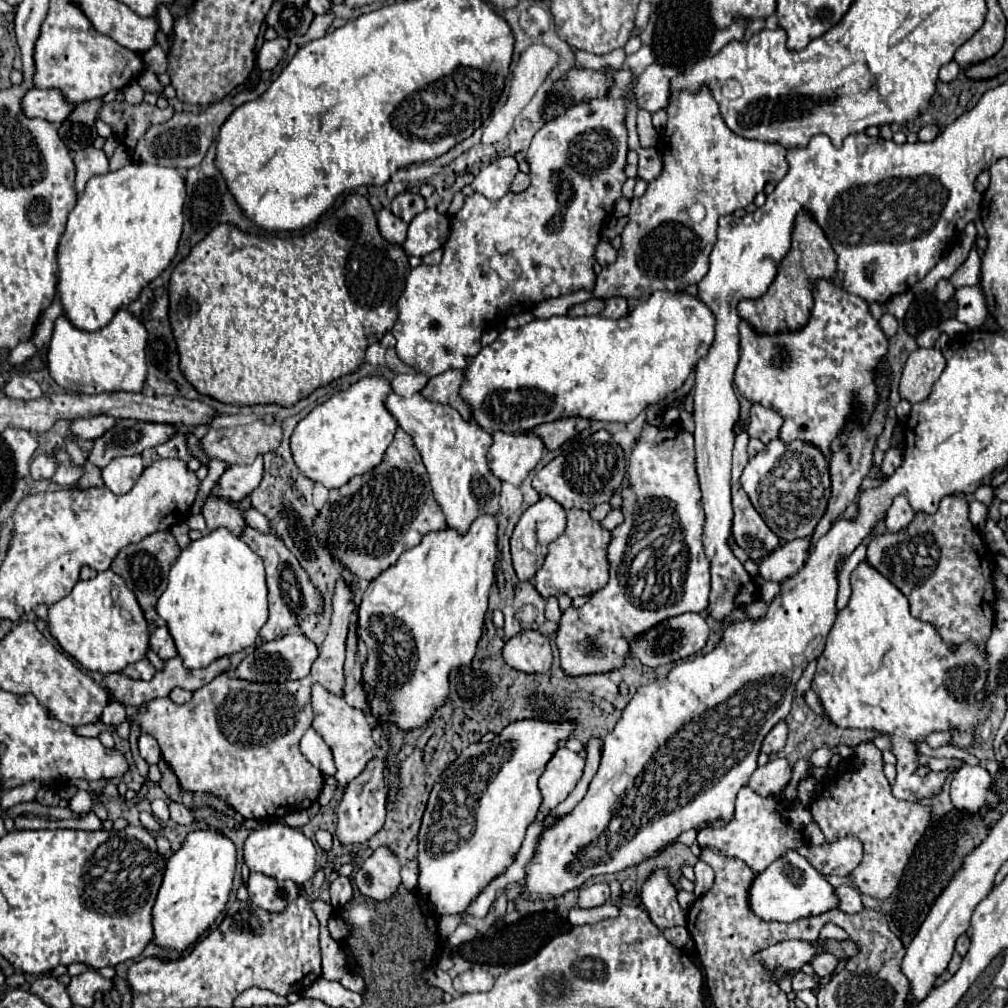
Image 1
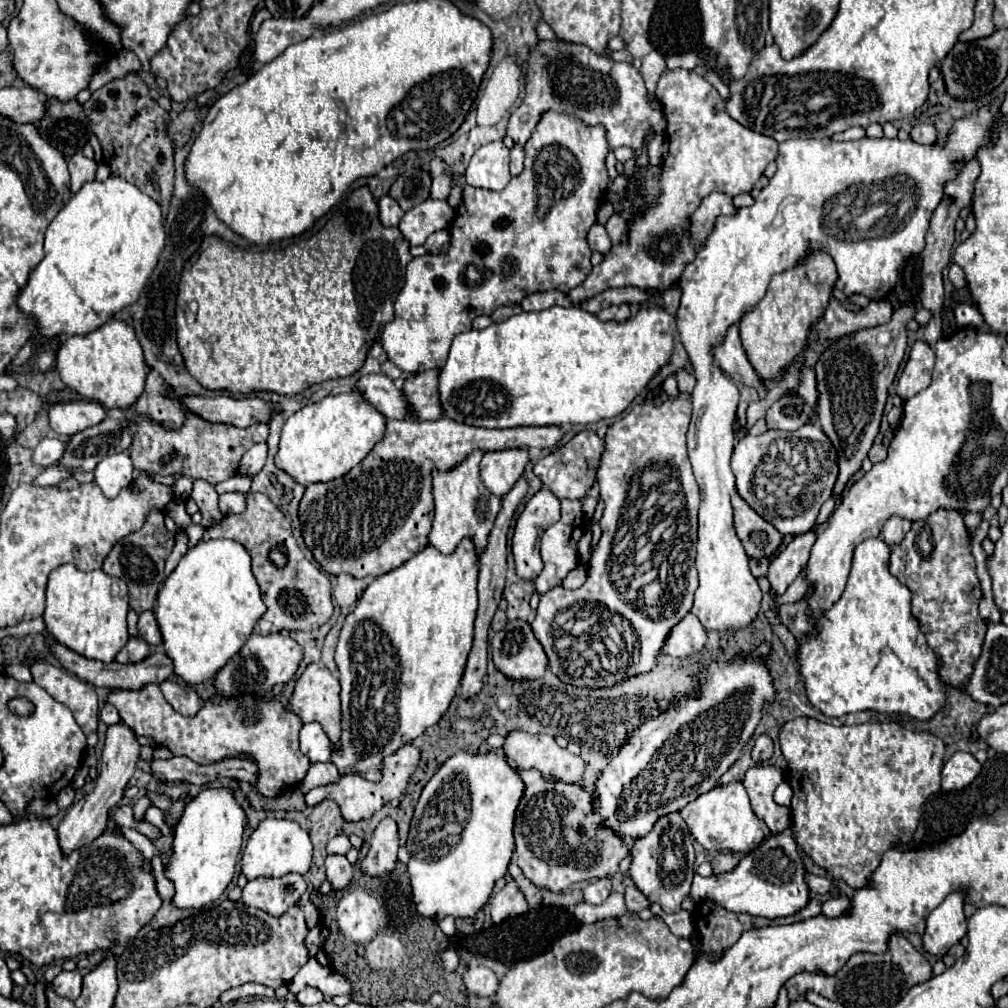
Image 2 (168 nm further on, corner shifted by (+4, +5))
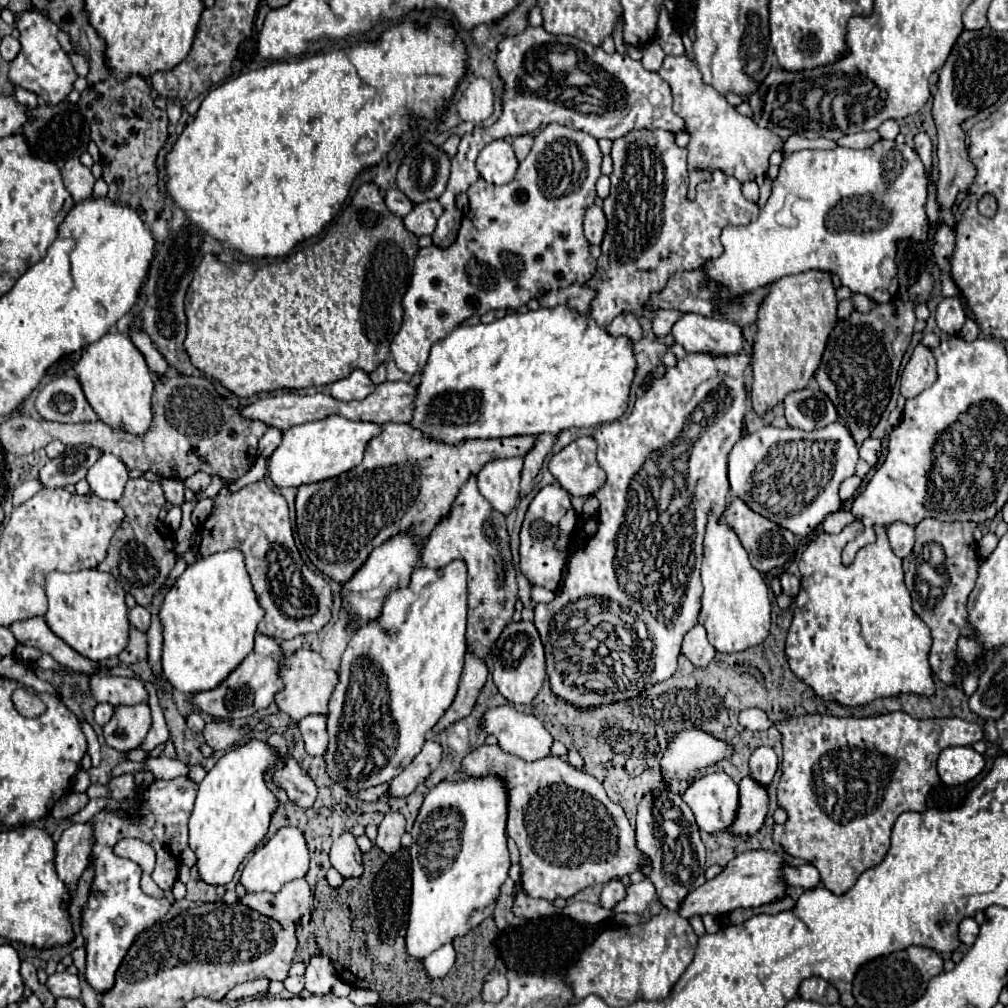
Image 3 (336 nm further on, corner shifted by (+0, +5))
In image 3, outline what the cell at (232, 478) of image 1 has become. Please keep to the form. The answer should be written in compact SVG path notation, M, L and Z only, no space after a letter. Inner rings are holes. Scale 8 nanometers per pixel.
M268 427L268 431L264 433L264 437L260 439L258 453L260 453L262 457L270 457L270 455L274 453L274 449L280 445L280 439L282 439L282 431Z

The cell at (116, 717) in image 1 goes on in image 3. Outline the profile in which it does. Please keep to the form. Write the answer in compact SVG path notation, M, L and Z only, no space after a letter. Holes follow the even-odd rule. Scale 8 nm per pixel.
M98 703L98 705L94 707L94 721L96 721L98 725L106 725L106 723L110 721L112 713L114 713L114 707L112 707L110 703Z

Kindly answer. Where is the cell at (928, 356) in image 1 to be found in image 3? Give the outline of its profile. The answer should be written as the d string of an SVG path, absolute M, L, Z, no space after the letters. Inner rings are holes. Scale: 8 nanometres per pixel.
M916 345L906 369L900 377L900 393L906 399L918 397L936 381L936 359L928 347Z

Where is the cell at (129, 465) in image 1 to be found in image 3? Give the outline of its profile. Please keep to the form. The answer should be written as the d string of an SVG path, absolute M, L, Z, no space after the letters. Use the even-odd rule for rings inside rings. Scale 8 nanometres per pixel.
M102 453L98 461L88 469L86 481L96 497L106 501L118 501L128 481L128 469L112 453Z

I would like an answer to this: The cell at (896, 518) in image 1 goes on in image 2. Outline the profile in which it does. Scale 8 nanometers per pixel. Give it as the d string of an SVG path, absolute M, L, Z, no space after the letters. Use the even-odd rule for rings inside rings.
M890 517L882 529L882 537L888 545L900 543L904 539L904 535L910 531L910 521L902 519L902 517Z

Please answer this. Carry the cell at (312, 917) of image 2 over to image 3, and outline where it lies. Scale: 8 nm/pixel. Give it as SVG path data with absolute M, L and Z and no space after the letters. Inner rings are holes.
M312 955L308 967L306 967L306 989L314 995L326 995L332 991L332 985L336 983L336 973L328 957L324 955Z

